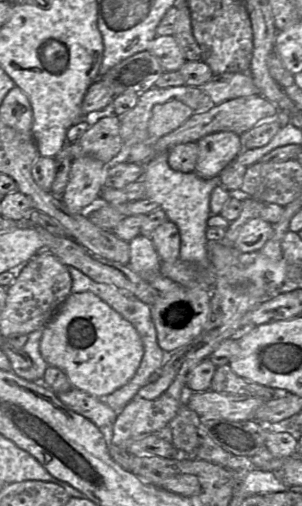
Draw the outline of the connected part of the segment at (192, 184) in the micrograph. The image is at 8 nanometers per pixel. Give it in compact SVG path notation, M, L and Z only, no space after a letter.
M164 152L145 164L142 180L146 185L148 200L156 202L169 220L179 229L181 245L180 259L196 264L212 273L212 265L207 250L206 230L210 211L210 196L219 185L219 176L203 179L195 172L183 173L173 170L168 163L168 152Z

